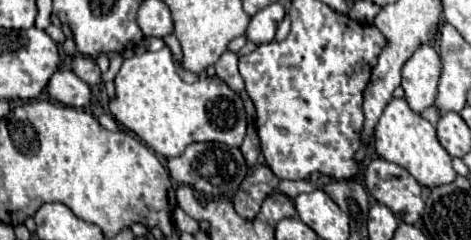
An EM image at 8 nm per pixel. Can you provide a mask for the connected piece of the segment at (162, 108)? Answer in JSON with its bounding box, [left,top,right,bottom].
[110,47,247,159]

